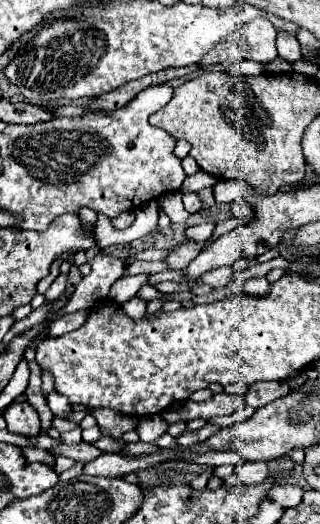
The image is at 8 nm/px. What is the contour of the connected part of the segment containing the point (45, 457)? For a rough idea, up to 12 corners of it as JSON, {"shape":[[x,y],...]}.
{"shape":[[19,448],[27,462],[55,464],[47,452],[39,448]]}

